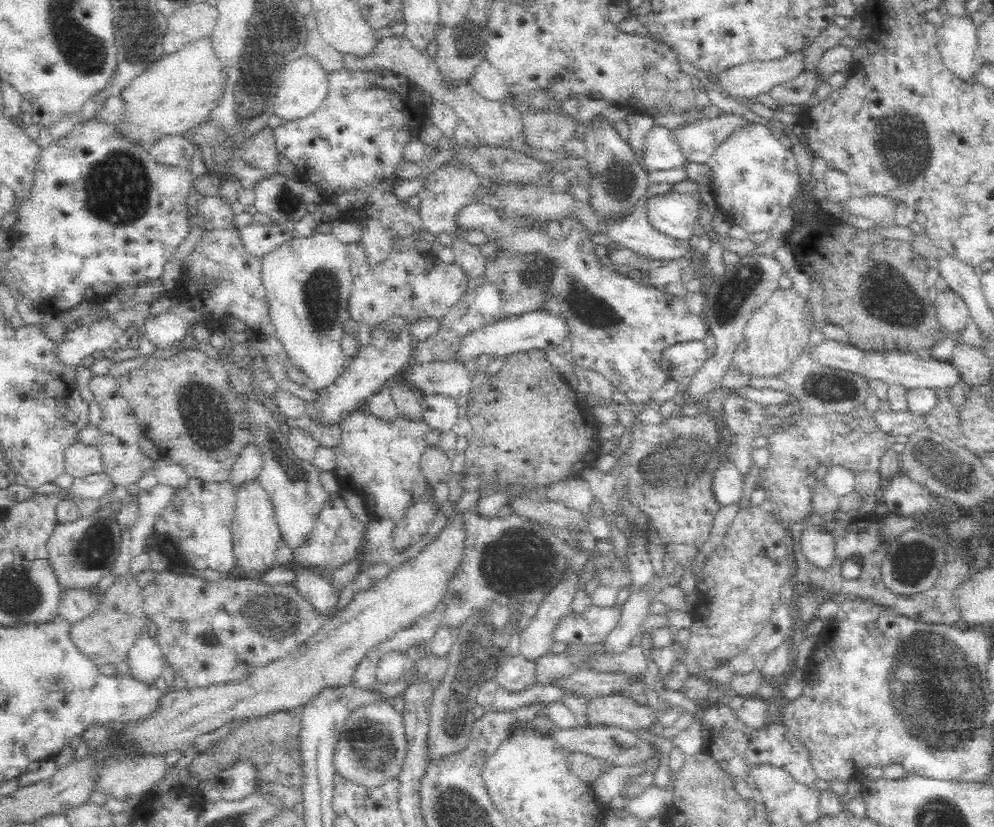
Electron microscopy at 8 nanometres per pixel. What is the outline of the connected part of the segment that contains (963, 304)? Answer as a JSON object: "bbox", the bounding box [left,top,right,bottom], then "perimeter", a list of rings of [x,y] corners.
{"bbox":[937,284,972,333],"perimeter":[[[949,284],[937,294],[937,317],[945,330],[953,333],[963,330],[972,321],[970,307],[966,299]]]}

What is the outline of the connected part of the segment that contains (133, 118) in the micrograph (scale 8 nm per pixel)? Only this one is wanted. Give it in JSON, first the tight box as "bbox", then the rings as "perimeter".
{"bbox":[110,38,220,149],"perimeter":[[[207,38],[196,40],[174,54],[163,54],[122,89],[121,116],[117,122],[110,123],[112,137],[150,149],[162,137],[187,135],[191,128],[204,122],[216,101],[216,94],[220,94],[216,58],[212,58]]]}

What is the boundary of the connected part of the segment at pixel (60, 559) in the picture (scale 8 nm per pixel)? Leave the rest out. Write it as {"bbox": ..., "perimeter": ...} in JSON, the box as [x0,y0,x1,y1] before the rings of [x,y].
{"bbox":[46,499,122,595],"perimeter":[[[106,499],[92,516],[55,525],[46,542],[46,561],[56,575],[61,595],[66,591],[88,591],[94,588],[112,568],[120,554],[122,529],[115,520],[115,513],[121,505],[120,499]]]}

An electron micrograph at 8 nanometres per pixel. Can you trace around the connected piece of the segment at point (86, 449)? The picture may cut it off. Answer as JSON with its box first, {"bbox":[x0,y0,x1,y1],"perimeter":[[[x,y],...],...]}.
{"bbox":[64,442,102,476],"perimeter":[[[76,442],[64,454],[64,472],[70,476],[86,476],[102,472],[102,460],[95,446]]]}

